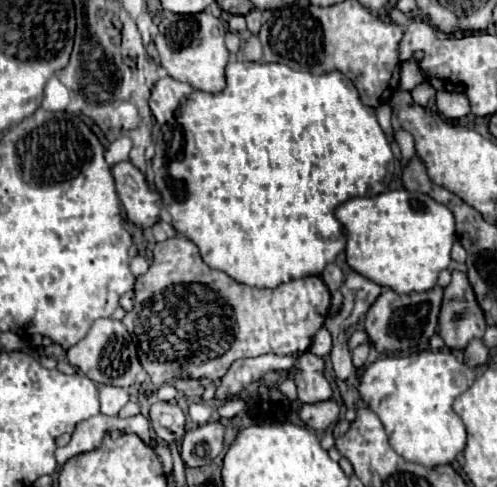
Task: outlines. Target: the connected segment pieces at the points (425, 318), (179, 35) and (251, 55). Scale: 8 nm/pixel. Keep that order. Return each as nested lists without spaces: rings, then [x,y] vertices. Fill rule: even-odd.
[[[435,286],[421,294],[403,294],[399,296],[391,288],[383,288],[379,300],[369,308],[365,316],[365,330],[373,342],[373,346],[381,352],[411,352],[409,348],[421,346],[421,342],[429,342],[429,338],[437,330],[437,316],[443,298],[443,288]]]
[[[209,10],[199,14],[171,14],[165,12],[159,24],[159,34],[153,38],[161,66],[167,74],[179,82],[191,84],[195,90],[203,92],[221,92],[225,88],[225,64],[229,60],[229,50],[223,42],[221,20],[215,18]]]
[[[249,36],[245,40],[245,46],[243,46],[243,56],[245,60],[261,60],[261,44],[259,44],[259,38],[257,36]]]

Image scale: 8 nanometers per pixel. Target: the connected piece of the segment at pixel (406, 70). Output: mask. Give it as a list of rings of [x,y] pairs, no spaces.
[[[407,60],[401,64],[401,80],[399,80],[401,90],[413,90],[423,80],[425,80],[425,74],[415,60]]]

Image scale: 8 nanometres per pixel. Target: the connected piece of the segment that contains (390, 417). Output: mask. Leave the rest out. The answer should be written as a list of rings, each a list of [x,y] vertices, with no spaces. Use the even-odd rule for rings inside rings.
[[[425,350],[419,354],[383,356],[375,360],[363,370],[357,392],[383,422],[389,442],[399,456],[423,466],[439,466],[453,462],[465,448],[465,426],[451,404],[473,380],[475,372],[451,352]]]

